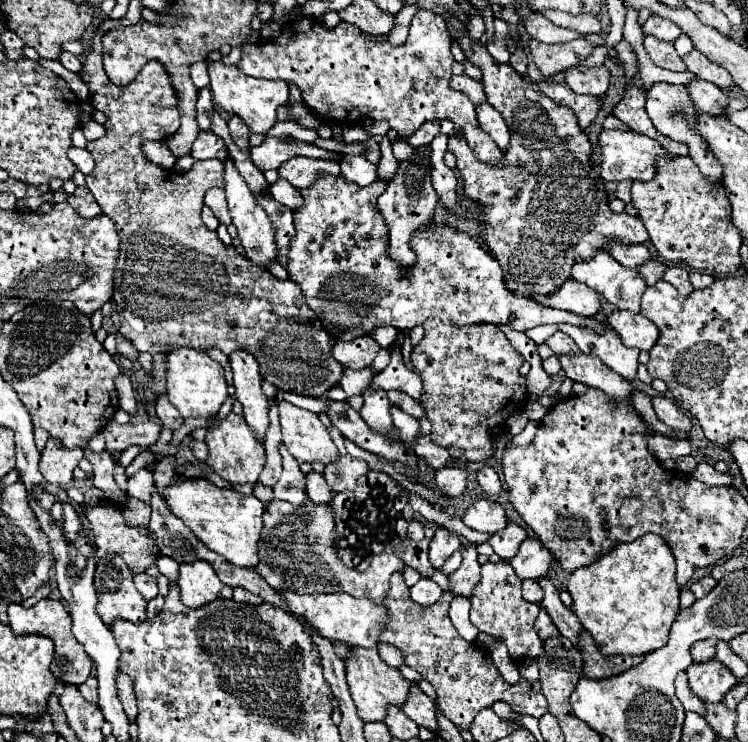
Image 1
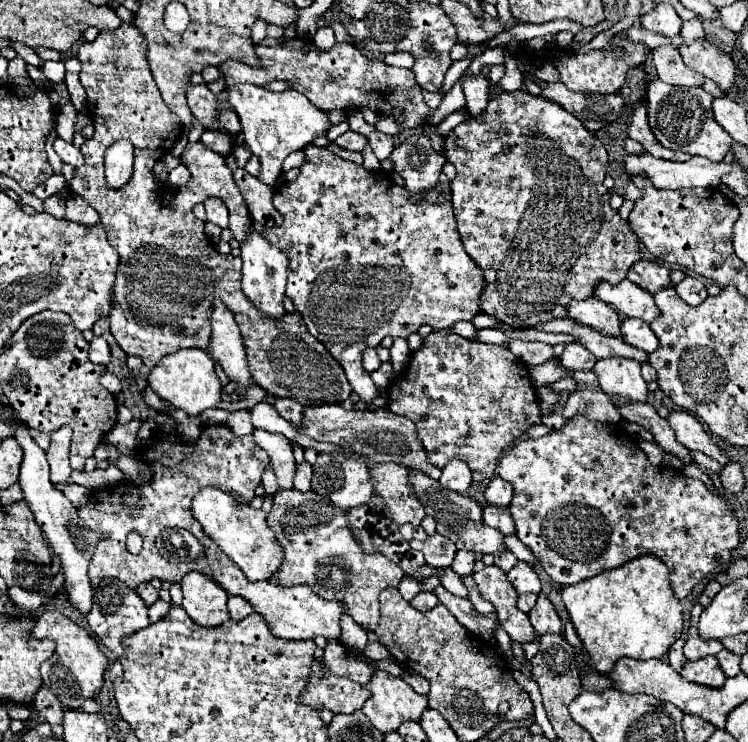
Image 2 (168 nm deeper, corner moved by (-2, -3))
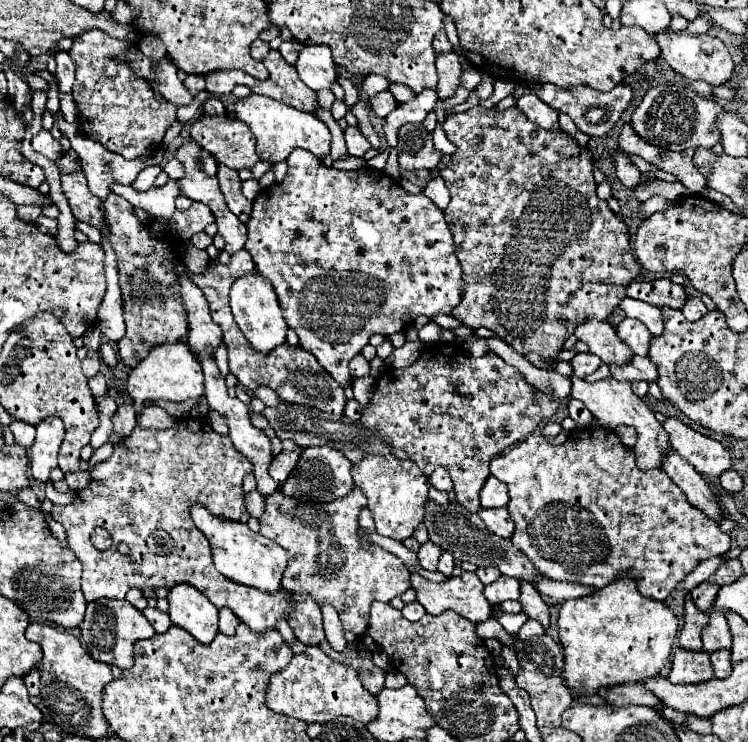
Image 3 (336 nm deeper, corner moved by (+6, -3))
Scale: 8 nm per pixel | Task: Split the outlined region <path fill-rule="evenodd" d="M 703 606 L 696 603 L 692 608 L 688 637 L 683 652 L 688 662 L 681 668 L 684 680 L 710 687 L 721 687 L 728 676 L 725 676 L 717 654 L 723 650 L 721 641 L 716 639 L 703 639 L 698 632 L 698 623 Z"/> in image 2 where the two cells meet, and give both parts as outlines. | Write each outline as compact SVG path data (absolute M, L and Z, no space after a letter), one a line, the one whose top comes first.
M696 603L692 608L690 627L688 631L688 637L686 638L685 647L683 652L687 661L700 660L706 656L715 656L719 654L719 651L723 650L721 641L716 639L703 639L698 632L698 623L701 613L703 613L703 606Z
M706 656L700 660L689 660L681 668L684 680L710 687L721 687L728 676L725 676L715 656Z

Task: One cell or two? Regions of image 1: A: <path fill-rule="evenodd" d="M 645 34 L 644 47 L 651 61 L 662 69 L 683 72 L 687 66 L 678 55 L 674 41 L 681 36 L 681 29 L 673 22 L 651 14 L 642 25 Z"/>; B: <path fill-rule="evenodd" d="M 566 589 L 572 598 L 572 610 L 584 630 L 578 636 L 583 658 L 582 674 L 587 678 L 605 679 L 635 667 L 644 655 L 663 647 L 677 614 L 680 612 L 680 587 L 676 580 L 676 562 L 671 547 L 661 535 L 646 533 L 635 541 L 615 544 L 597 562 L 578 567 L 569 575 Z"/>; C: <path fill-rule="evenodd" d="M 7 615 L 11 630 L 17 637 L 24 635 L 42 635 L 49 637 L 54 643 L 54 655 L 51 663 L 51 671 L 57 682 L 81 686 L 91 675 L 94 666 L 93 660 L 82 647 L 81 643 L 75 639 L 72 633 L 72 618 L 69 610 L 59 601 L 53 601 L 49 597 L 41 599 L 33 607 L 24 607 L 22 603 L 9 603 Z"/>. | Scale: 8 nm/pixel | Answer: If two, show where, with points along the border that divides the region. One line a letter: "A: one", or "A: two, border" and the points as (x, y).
A: two, border (646, 36), (651, 34), (659, 40), (665, 40), (673, 44)
B: two, border (584, 630), (590, 634), (593, 643), (605, 655), (623, 653), (641, 654), (643, 656)
C: one

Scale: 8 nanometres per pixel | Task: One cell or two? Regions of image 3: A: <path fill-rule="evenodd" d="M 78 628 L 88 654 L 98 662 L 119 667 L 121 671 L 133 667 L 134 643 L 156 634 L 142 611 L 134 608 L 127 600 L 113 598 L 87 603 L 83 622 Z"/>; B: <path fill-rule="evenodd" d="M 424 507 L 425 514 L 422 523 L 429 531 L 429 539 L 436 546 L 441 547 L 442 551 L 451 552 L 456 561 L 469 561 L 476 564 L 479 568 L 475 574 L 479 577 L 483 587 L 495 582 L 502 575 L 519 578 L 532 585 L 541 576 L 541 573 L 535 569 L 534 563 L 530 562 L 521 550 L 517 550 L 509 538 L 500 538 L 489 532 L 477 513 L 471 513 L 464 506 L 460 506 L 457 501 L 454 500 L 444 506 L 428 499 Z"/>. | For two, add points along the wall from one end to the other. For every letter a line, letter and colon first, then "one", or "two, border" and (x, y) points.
A: one
B: two, border (479, 567), (493, 565), (502, 574)

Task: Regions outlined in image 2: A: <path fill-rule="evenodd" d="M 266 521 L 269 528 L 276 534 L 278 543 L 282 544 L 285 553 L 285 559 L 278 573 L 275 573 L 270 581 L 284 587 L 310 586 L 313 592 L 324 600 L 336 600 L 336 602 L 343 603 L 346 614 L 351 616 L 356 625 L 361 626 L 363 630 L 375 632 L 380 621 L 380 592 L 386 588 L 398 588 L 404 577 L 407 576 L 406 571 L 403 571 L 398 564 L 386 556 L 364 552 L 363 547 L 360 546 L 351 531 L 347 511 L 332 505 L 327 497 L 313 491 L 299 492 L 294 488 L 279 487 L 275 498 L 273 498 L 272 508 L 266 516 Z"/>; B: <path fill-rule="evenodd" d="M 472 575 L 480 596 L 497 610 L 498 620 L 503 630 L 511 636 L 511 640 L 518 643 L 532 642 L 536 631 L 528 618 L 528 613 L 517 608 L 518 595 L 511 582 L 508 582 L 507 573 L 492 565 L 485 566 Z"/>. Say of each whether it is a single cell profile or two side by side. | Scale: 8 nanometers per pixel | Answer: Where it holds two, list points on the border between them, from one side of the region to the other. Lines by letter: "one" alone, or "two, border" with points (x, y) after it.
A: one
B: one

